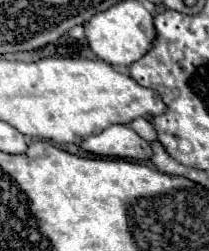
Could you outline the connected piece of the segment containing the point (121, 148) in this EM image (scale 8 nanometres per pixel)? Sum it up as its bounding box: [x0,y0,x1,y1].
[81,124,153,162]

